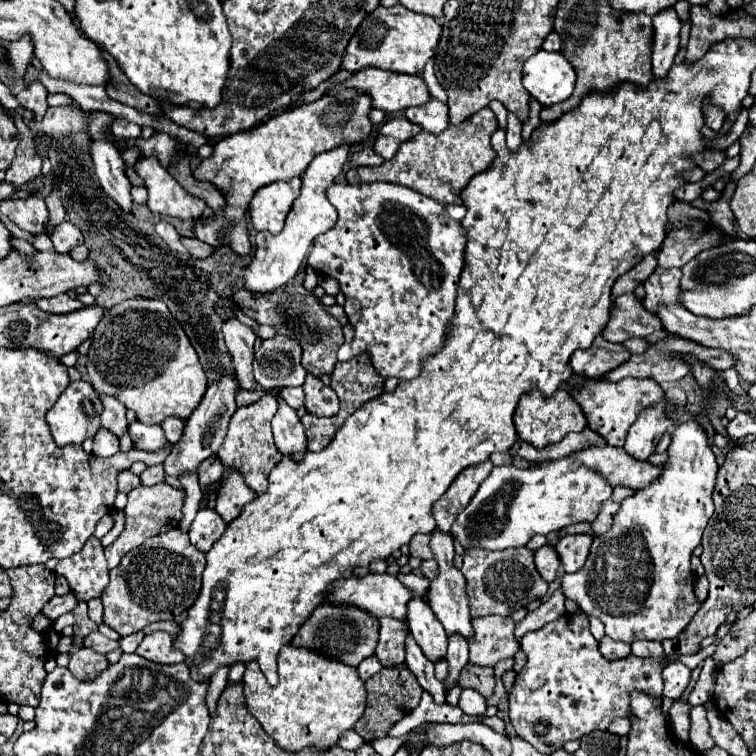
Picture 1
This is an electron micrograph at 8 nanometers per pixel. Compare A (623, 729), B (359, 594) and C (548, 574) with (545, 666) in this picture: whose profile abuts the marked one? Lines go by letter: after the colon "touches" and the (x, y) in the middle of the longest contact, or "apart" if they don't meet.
A: touches (615, 719)
B: apart
C: apart

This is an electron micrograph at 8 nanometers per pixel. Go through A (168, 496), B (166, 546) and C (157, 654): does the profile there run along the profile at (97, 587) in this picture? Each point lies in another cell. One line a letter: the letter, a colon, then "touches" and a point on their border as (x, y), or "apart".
A: touches (106, 558)
B: touches (108, 582)
C: apart

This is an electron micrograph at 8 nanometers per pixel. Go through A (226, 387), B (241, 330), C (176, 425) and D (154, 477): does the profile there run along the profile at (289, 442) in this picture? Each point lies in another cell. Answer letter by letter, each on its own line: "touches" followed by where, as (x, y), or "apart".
A: apart
B: apart
C: apart
D: apart

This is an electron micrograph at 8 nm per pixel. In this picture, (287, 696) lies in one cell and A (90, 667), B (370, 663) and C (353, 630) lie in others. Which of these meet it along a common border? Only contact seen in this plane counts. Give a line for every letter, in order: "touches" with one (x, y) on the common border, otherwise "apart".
A: apart
B: touches (359, 675)
C: touches (324, 654)

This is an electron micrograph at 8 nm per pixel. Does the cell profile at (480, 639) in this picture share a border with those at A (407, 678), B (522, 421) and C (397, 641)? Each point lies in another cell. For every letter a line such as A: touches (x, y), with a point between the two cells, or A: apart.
A: apart
B: apart
C: apart

